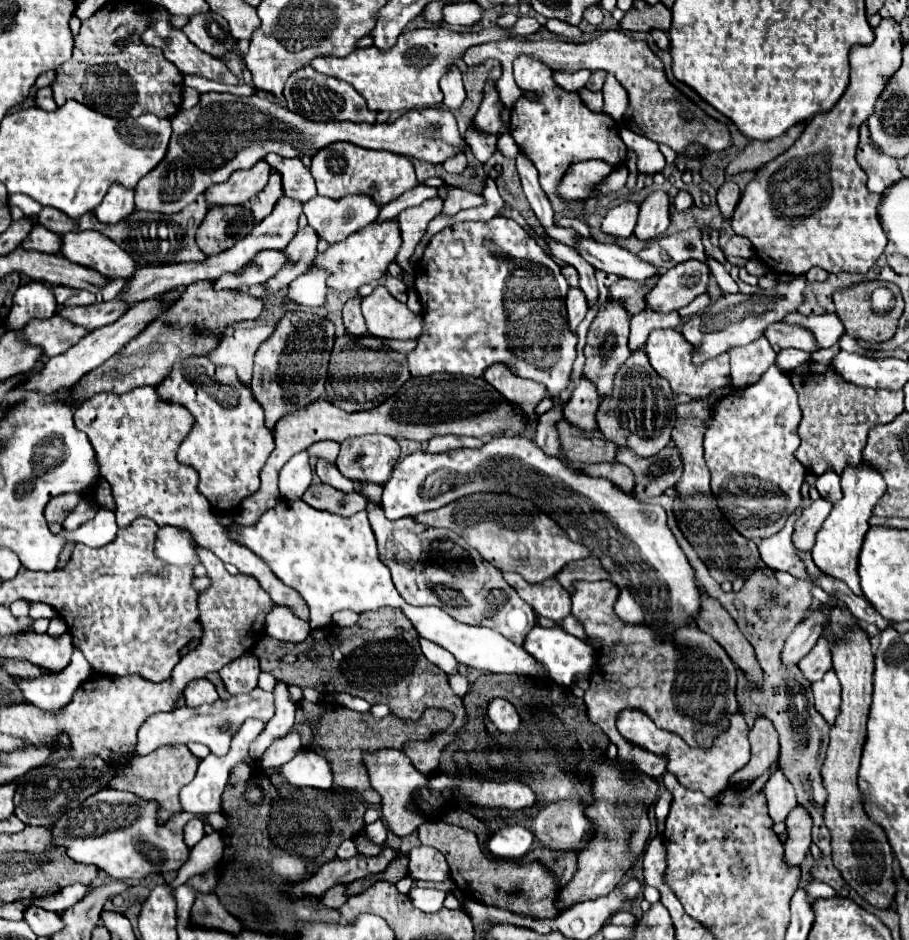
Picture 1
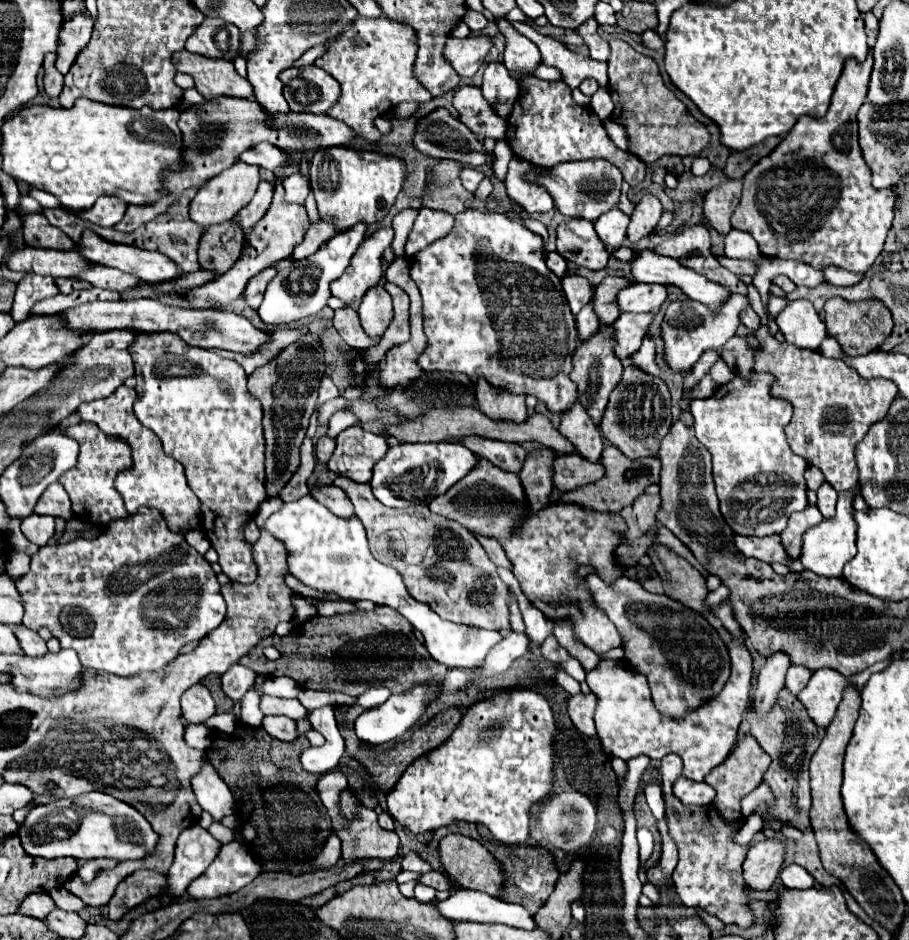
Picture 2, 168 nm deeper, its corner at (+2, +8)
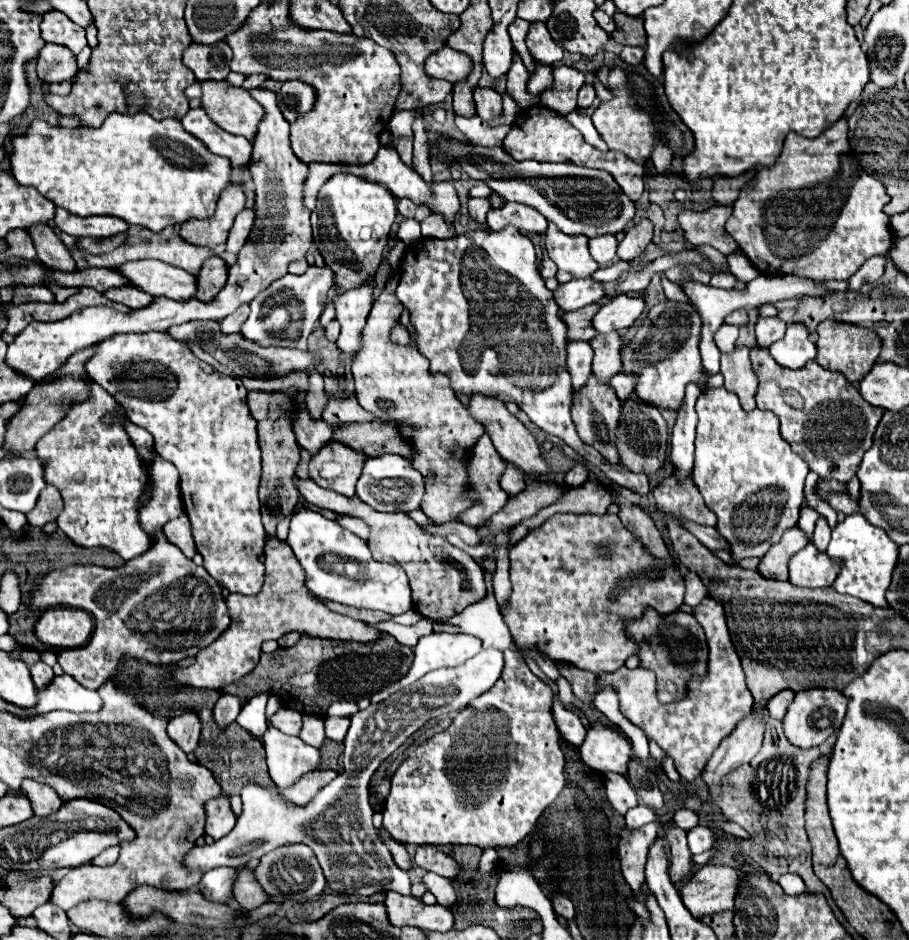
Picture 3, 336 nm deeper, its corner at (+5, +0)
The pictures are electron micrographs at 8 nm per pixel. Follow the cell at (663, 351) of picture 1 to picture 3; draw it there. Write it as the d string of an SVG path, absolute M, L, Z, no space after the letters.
M618 372L610 378L610 386L616 390L616 396L622 402L634 392L634 384L638 384L638 376L632 372Z

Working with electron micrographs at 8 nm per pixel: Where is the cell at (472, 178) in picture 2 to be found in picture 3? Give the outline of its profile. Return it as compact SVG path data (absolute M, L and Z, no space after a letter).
M470 198L468 200L468 212L476 222L486 224L486 212L488 210L490 210L490 200L488 198Z

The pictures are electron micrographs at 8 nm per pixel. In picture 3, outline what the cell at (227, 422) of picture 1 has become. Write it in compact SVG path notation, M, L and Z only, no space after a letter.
M168 332L112 336L98 344L96 356L86 362L86 372L124 408L130 422L146 428L154 436L156 452L176 466L186 516L192 522L192 536L198 552L204 556L208 574L230 592L258 594L264 582L264 528L258 500L260 448L256 440L256 420L248 412L242 380L220 376Z

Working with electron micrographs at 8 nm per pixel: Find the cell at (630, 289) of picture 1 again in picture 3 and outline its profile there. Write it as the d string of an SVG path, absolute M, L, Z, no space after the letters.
M590 304L582 310L574 310L574 312L566 312L562 318L568 326L568 340L592 340L596 336L594 326L590 324L590 320L594 318L594 314L598 312L600 304Z

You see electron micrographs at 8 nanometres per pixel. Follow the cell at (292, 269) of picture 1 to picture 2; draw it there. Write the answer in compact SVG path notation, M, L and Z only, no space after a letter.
M269 268L269 272L261 272L261 276L255 276L255 278L247 284L243 296L245 296L245 302L247 302L249 308L253 308L253 310L259 308L261 296L263 296L263 292L265 292L265 284L269 284L269 280L273 278L273 272L275 272L275 270L277 270L277 268Z

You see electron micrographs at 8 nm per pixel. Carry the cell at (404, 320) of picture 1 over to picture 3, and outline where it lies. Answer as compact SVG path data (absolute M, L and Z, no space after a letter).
M382 290L378 300L372 304L362 330L362 346L352 356L352 374L356 380L354 390L362 408L382 422L398 422L402 436L414 444L418 450L412 458L414 468L426 478L426 496L422 498L420 508L434 522L444 524L454 520L472 504L462 496L466 486L466 462L474 442L484 434L484 426L468 414L466 406L460 404L446 376L432 376L432 372L428 372L428 360L419 352L414 338L408 346L390 342L390 330L402 310L404 306L396 294L386 290Z

